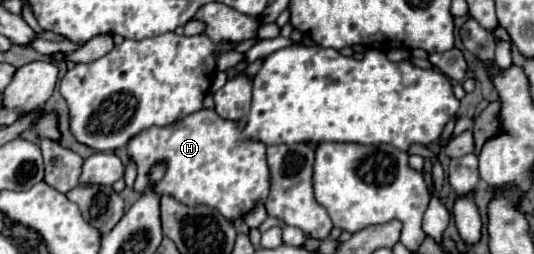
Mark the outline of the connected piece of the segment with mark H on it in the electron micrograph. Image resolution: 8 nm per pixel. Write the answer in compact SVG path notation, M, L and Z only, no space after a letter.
M203 108L203 110L199 110L191 116L185 116L183 120L179 120L171 126L163 126L163 128L153 126L149 130L139 132L127 144L129 156L135 160L137 170L139 170L133 188L137 192L143 192L149 184L147 172L149 172L151 164L157 162L157 160L167 160L169 170L167 170L165 178L157 184L159 194L171 194L175 200L179 200L187 206L205 204L205 206L217 208L227 220L233 220L237 216L247 214L257 202L267 200L267 194L269 194L269 166L267 166L267 160L265 160L265 146L261 142L243 142L239 138L243 126L245 126L245 122L223 120L215 114L215 110L205 110Z

